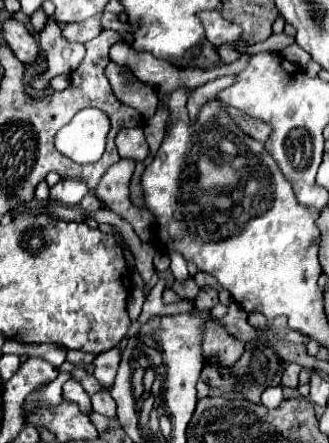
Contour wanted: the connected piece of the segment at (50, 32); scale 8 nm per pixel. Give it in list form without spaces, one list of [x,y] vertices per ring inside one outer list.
[[[48,17],[40,31],[40,47],[46,53],[48,71],[34,78],[33,87],[37,90],[44,90],[54,75],[70,75],[84,59],[84,45],[66,41],[60,25],[52,17]]]

